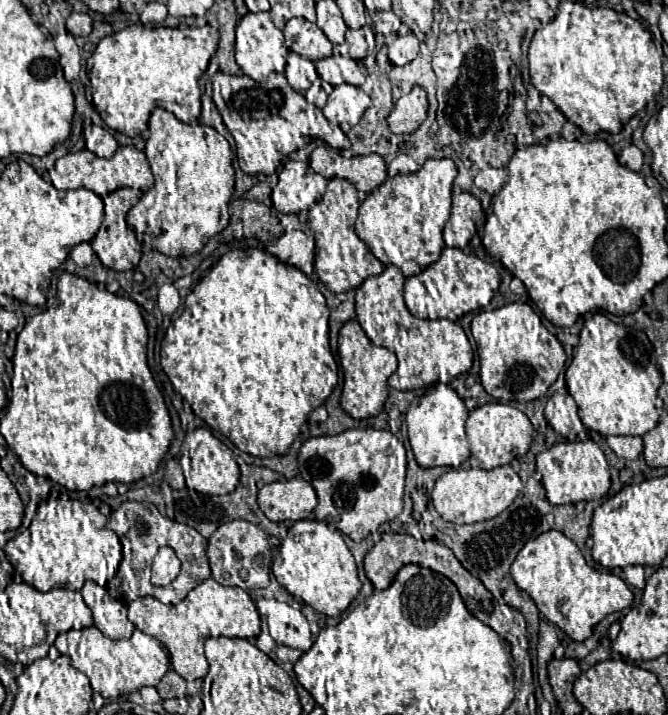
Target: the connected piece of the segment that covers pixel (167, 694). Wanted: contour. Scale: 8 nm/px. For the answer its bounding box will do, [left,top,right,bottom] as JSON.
[156,671,201,699]

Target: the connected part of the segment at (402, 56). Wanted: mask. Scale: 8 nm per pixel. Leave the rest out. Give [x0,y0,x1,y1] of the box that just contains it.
[388,31,420,65]

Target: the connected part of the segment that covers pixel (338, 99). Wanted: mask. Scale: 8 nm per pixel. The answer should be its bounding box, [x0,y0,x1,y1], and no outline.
[322,81,372,127]

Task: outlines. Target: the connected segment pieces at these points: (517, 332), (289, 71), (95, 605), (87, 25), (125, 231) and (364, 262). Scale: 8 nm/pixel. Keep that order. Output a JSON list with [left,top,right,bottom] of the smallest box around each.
[[472,303,566,401],[286,53,318,93],[82,581,134,639],[66,13,92,37],[90,187,142,271],[308,179,384,293]]

